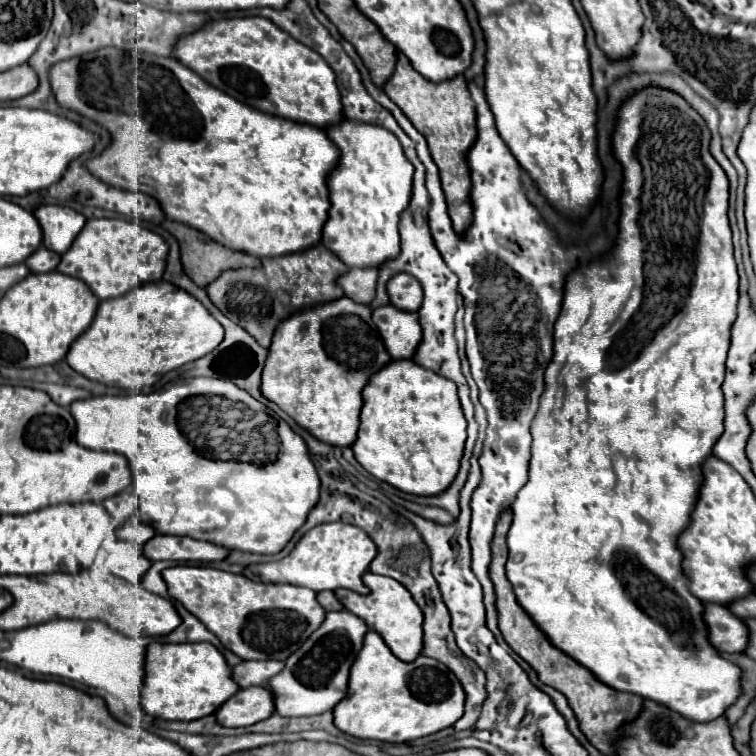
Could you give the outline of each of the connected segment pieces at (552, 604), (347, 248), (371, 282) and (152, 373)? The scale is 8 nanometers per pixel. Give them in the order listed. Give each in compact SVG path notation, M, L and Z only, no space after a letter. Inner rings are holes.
M643 87L627 97L619 111L613 133L613 155L623 167L623 185L619 197L619 233L615 247L599 263L577 267L577 273L565 281L565 301L561 317L555 325L553 361L545 369L545 393L539 401L539 411L531 425L531 461L529 481L517 493L513 507L513 523L509 529L509 561L507 579L511 581L519 605L533 617L539 629L561 651L585 665L601 679L619 691L637 693L645 699L659 701L669 709L681 713L691 721L713 721L721 717L741 693L741 671L731 661L719 657L719 651L707 641L707 627L703 621L703 605L691 595L687 579L681 571L681 551L677 549L677 535L689 525L691 511L699 493L701 463L711 455L715 441L723 433L723 377L725 359L729 351L729 331L733 317L737 317L739 303L739 275L733 259L731 229L727 219L729 209L729 179L721 165L709 153L711 133L703 117L679 95L663 87ZM649 295L651 307L641 307Z
M341 119L339 123L327 127L327 135L331 141L339 147L339 161L333 167L333 173L329 173L327 185L329 185L329 219L323 227L321 243L331 249L345 265L351 267L379 267L383 261L393 259L399 255L399 215L409 205L411 199L411 183L413 183L413 165L403 155L401 143L397 137L383 129L381 125L373 123L359 123L351 119Z
M347 269L337 281L347 297L359 303L371 303L375 297L377 269Z
M167 281L145 283L129 295L101 301L89 329L73 341L67 363L91 381L143 391L165 373L211 353L223 341L223 327L193 295Z

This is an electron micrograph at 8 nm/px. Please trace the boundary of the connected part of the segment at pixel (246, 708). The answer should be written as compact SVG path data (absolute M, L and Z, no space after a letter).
M253 685L239 689L221 709L215 713L217 723L223 727L249 727L275 713L273 693L269 687Z

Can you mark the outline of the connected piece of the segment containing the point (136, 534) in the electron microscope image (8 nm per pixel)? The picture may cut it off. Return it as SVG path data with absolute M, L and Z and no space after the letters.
M139 515L129 517L123 525L117 527L117 537L119 539L129 539L129 541L137 541L137 545L143 547L143 543L147 539L153 539L157 535L157 531L151 525L145 525Z

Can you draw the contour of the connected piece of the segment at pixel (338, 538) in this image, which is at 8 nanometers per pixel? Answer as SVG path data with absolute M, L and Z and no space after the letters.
M323 523L307 531L301 541L295 545L291 555L287 555L281 561L271 561L263 565L253 565L243 571L245 577L253 581L269 581L269 583L291 583L309 587L313 591L325 591L325 589L351 589L361 595L369 593L369 587L363 585L361 577L369 569L369 563L375 559L377 547L369 539L369 535L353 527L349 523Z

